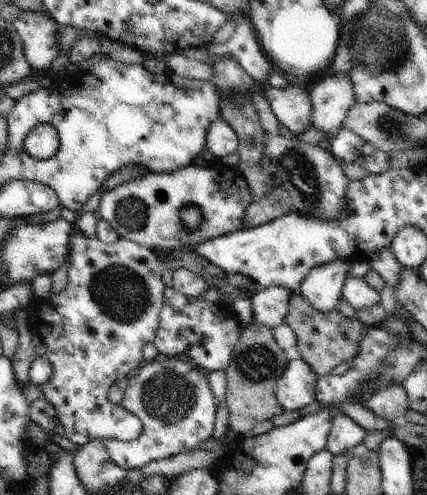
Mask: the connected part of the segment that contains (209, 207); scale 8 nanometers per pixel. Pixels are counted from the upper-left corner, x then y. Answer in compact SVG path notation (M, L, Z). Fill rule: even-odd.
M192 162L188 167L172 173L146 173L141 178L126 182L110 192L103 194L97 217L107 221L120 237L132 240L148 249L176 251L198 245L216 237L222 237L244 228L250 228L248 211L253 204L250 188L243 174L237 169L234 172L221 172L217 165L203 166ZM187 204L195 205L201 213L201 223L189 231L181 219L181 209Z

